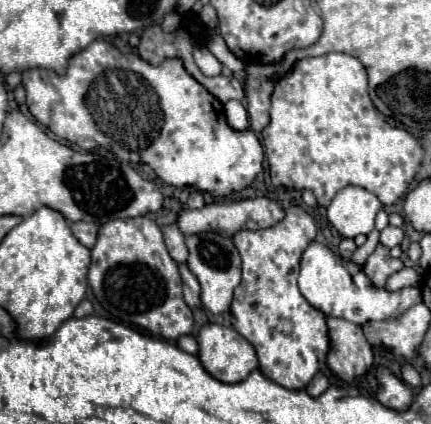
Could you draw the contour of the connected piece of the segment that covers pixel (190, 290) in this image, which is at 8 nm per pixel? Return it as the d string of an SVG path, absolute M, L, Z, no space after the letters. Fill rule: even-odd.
M183 262L179 264L179 272L181 272L181 278L183 278L183 296L185 296L185 302L189 308L195 308L195 306L201 306L201 300L199 300L199 282L197 278L191 274L189 266Z

